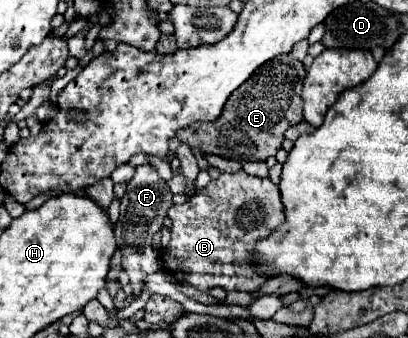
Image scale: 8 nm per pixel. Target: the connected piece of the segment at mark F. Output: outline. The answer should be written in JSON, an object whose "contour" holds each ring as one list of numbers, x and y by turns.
{"contour":[[152,164,138,166,134,178,126,186,126,194,124,194,122,204,120,204,120,218,114,226,114,230,116,230,116,240,120,246,120,252,124,254,122,268,130,278,130,286,134,290,134,296,138,296,142,292,146,276,156,274,162,268,160,254,156,254,156,250,152,248,152,236,156,232,160,232,160,228,164,226,166,212,172,206,172,196,174,194,170,192,166,180,160,178,160,174,156,172,156,168]]}

